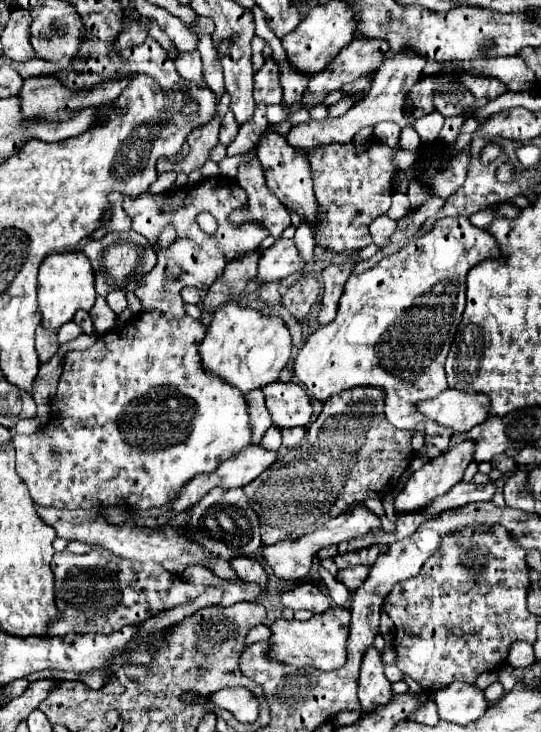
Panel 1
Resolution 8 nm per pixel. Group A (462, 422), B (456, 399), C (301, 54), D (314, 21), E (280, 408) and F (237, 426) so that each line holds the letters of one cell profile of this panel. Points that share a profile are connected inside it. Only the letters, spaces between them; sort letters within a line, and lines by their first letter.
A B
C D
E
F

